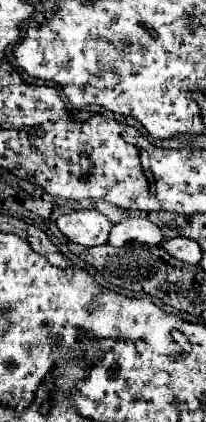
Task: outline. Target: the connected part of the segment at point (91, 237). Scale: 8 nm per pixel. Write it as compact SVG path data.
M72 211L68 215L62 215L56 221L58 229L72 241L84 247L104 245L108 241L108 233L112 223L98 211Z

